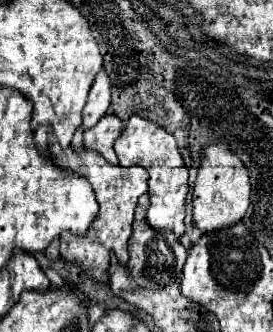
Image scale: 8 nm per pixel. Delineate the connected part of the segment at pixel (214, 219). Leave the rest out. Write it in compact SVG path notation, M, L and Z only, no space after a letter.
M210 141L202 153L202 165L198 169L198 179L194 185L194 225L206 235L214 231L228 229L242 221L248 209L248 169L244 169L242 161L228 149L224 141Z

